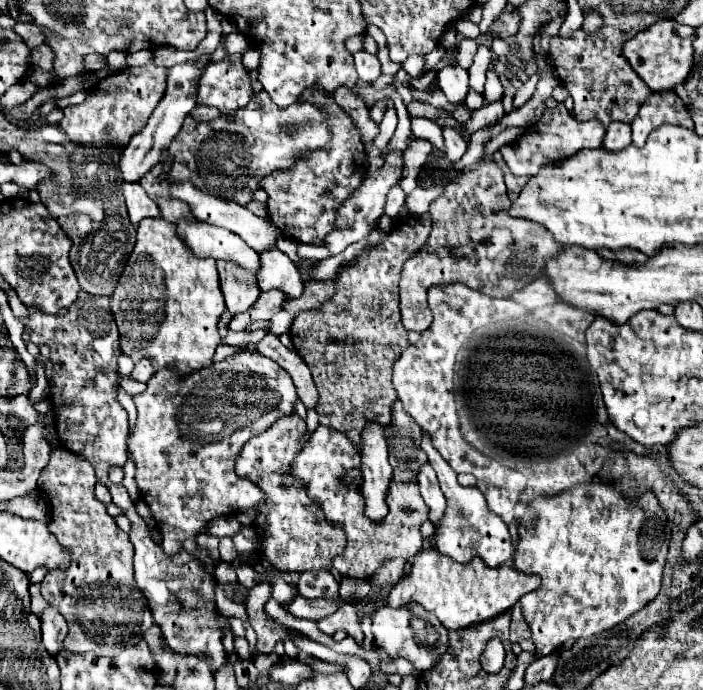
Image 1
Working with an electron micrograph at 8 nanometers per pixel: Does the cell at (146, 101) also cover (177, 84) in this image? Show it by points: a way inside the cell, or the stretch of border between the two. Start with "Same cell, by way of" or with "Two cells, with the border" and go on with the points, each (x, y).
Two cells, with the border (120, 154), (132, 139), (132, 136), (141, 132), (142, 128), (146, 127), (151, 113), (162, 99), (167, 86), (167, 69)

